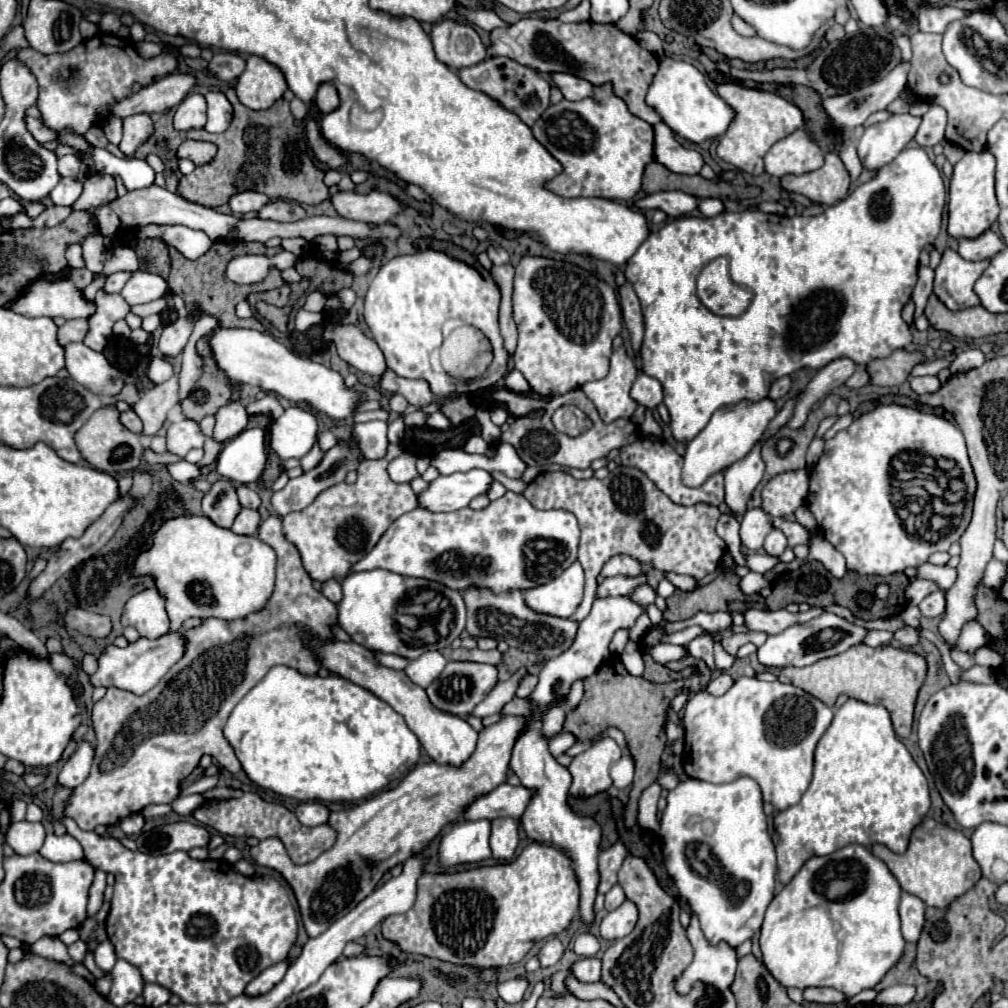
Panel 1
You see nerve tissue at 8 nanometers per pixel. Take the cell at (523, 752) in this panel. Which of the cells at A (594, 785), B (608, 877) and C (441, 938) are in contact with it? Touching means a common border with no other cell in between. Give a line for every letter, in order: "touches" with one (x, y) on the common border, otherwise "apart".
A: touches (571, 780)
B: touches (598, 871)
C: touches (571, 868)

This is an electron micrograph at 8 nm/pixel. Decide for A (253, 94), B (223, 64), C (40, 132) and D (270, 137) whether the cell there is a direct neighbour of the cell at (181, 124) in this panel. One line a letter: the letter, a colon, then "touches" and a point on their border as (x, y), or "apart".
A: apart
B: apart
C: apart
D: touches (194, 128)

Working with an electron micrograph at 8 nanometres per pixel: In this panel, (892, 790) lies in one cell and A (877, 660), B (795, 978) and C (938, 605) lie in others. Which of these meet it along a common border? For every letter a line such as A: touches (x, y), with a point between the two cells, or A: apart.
A: touches (885, 708)
B: touches (825, 855)
C: apart

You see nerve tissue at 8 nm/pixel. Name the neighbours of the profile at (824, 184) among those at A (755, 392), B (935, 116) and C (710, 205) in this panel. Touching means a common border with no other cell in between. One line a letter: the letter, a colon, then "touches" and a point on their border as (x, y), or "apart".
A: touches (840, 200)
B: apart
C: apart

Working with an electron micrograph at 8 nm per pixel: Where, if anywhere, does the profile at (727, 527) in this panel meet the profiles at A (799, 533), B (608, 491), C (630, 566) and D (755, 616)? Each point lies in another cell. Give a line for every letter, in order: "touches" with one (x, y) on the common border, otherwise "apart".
A: apart
B: touches (718, 534)
C: apart
D: apart

